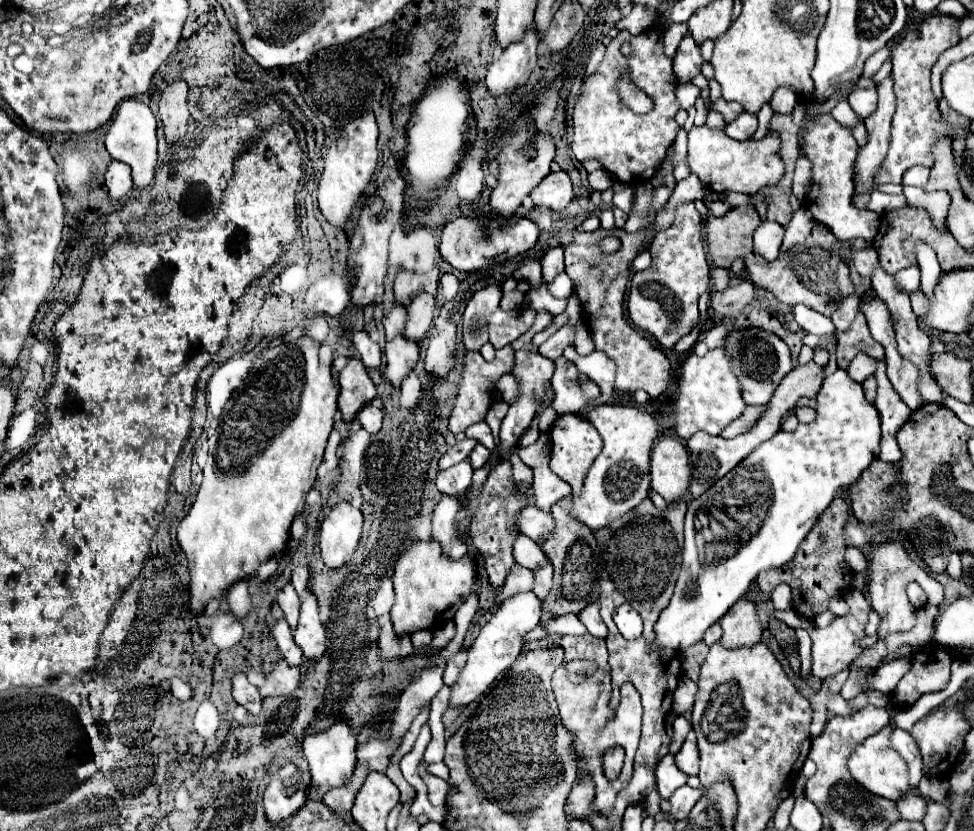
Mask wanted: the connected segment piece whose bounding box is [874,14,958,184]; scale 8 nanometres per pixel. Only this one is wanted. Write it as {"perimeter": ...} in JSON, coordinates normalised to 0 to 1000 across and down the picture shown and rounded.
{"perimeter":[[[969,17],[949,22],[949,26],[943,34],[932,36],[920,51],[916,60],[920,137],[916,144],[912,188],[897,212],[899,221],[926,221],[926,212],[934,200],[940,200],[940,197],[957,200],[957,185],[955,185],[957,171],[965,164],[979,164],[979,156],[975,156],[969,149],[967,137],[963,132],[963,120],[959,118],[955,108],[957,79],[961,77],[963,67],[979,53],[984,53],[984,24]]]}

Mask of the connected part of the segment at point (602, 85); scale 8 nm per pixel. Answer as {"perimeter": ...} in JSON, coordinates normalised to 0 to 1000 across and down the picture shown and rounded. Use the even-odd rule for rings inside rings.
{"perimeter":[[[667,34],[655,43],[647,43],[639,39],[632,43],[624,58],[620,72],[614,77],[612,87],[602,94],[598,111],[589,128],[589,164],[587,164],[587,183],[593,195],[614,193],[622,207],[626,207],[632,217],[653,224],[657,219],[667,217],[680,190],[686,183],[688,171],[694,166],[696,149],[692,144],[698,125],[692,116],[694,91],[690,87],[690,72],[684,70],[680,55],[680,39]],[[647,51],[649,65],[641,67],[637,63],[639,53]],[[639,84],[647,84],[649,99],[659,106],[665,116],[671,118],[671,132],[667,137],[655,140],[645,132],[632,111],[632,96]]]}

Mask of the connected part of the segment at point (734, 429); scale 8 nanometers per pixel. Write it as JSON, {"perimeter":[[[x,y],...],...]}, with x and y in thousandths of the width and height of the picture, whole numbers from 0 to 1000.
{"perimeter":[[[768,489],[758,505],[754,505],[752,510],[747,510],[747,513],[741,517],[739,525],[741,525],[741,527],[754,527],[754,525],[766,520],[766,517],[780,503],[782,496],[784,496],[784,489]]]}

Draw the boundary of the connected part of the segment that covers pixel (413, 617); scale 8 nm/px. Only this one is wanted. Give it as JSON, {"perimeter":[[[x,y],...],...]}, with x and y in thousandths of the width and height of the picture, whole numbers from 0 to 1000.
{"perimeter":[[[425,650],[421,659],[407,674],[402,693],[407,724],[400,741],[407,763],[423,763],[425,758],[433,756],[448,756],[462,746],[468,732],[480,720],[487,703],[487,691],[489,684],[480,669],[464,674],[446,650]]]}

